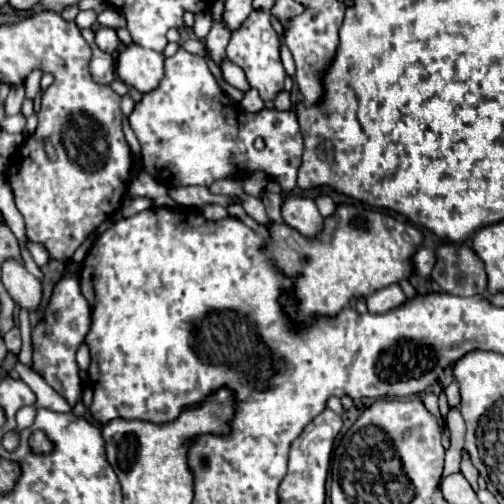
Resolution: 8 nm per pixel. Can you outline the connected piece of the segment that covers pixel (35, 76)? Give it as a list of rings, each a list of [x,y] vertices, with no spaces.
[[[34,70],[34,72],[28,74],[28,78],[26,78],[26,82],[24,82],[24,86],[26,86],[26,96],[28,96],[28,98],[34,98],[36,92],[40,90],[42,74],[44,74],[42,70]]]

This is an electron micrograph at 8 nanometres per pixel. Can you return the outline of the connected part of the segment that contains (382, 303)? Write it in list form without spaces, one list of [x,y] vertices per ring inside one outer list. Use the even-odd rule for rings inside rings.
[[[390,284],[382,290],[376,290],[374,294],[368,296],[368,310],[372,314],[380,314],[380,312],[388,312],[396,306],[400,306],[404,302],[404,292],[398,284]]]

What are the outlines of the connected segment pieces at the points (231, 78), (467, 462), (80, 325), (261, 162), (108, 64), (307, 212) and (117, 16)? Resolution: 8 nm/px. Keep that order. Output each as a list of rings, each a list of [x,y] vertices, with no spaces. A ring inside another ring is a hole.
[[[224,60],[220,68],[222,68],[222,76],[224,76],[224,80],[226,80],[230,86],[238,88],[240,92],[248,92],[248,90],[250,90],[250,86],[248,86],[248,80],[246,80],[244,72],[242,72],[236,64],[232,64],[232,62]]]
[[[462,450],[462,474],[468,478],[468,482],[470,482],[471,487],[475,492],[479,490],[478,486],[478,478],[479,472],[476,468],[474,468],[474,464],[472,464],[470,459],[470,454],[468,454],[468,450]]]
[[[70,274],[62,278],[52,294],[52,300],[44,312],[44,318],[32,330],[32,348],[34,348],[34,370],[62,396],[70,406],[74,406],[82,394],[82,382],[78,376],[76,350],[84,342],[90,330],[90,306],[82,296],[78,276]]]
[[[180,48],[174,56],[166,58],[166,64],[164,64],[164,78],[162,78],[160,86],[158,86],[152,94],[144,94],[144,96],[142,96],[142,102],[136,104],[136,108],[134,108],[134,112],[130,114],[128,120],[130,120],[130,126],[132,126],[136,138],[138,138],[140,146],[142,146],[144,168],[146,168],[146,170],[152,174],[152,178],[156,178],[156,182],[162,184],[162,186],[168,186],[168,188],[170,188],[170,186],[210,186],[214,180],[228,178],[228,176],[238,176],[238,174],[240,174],[240,178],[244,178],[244,176],[248,176],[248,174],[254,172],[254,170],[262,170],[262,172],[266,172],[270,178],[274,178],[276,182],[280,182],[280,186],[282,186],[284,192],[290,192],[290,190],[296,186],[296,174],[298,174],[300,158],[302,158],[302,134],[300,134],[300,126],[298,126],[296,114],[294,114],[294,112],[278,112],[276,108],[274,108],[274,110],[266,110],[266,108],[264,108],[264,110],[258,112],[258,114],[248,114],[248,112],[244,112],[238,104],[234,104],[234,102],[222,92],[222,88],[218,86],[218,82],[216,82],[214,76],[212,76],[212,72],[210,72],[206,60],[204,60],[202,56],[196,56],[196,54],[186,52],[184,48]],[[258,136],[264,138],[264,144],[266,144],[264,150],[256,150],[256,148],[254,148],[254,140],[256,140]]]
[[[92,46],[92,60],[90,60],[90,74],[100,84],[110,84],[116,78],[114,72],[114,56],[102,52],[98,46]]]
[[[286,194],[282,198],[282,218],[288,226],[300,230],[300,234],[316,234],[320,230],[320,212],[314,200],[306,196]]]
[[[106,8],[104,12],[98,14],[98,24],[100,26],[108,26],[108,28],[124,28],[126,26],[126,18],[120,10],[114,10],[114,8]]]

